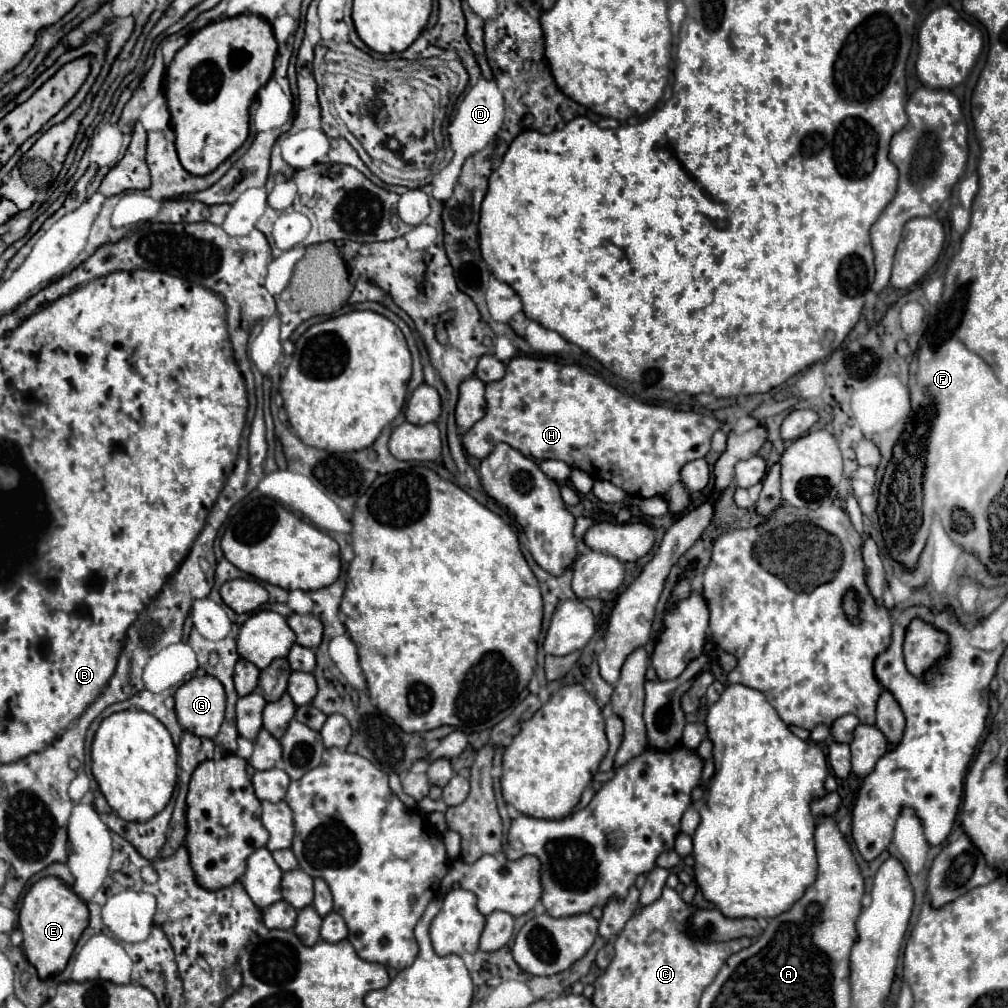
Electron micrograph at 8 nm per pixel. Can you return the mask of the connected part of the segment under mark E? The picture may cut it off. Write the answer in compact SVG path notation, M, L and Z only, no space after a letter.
M44 877L32 885L26 893L18 917L20 931L24 933L24 955L36 967L40 979L48 979L54 973L64 971L68 959L88 925L88 907L86 903L58 877Z

